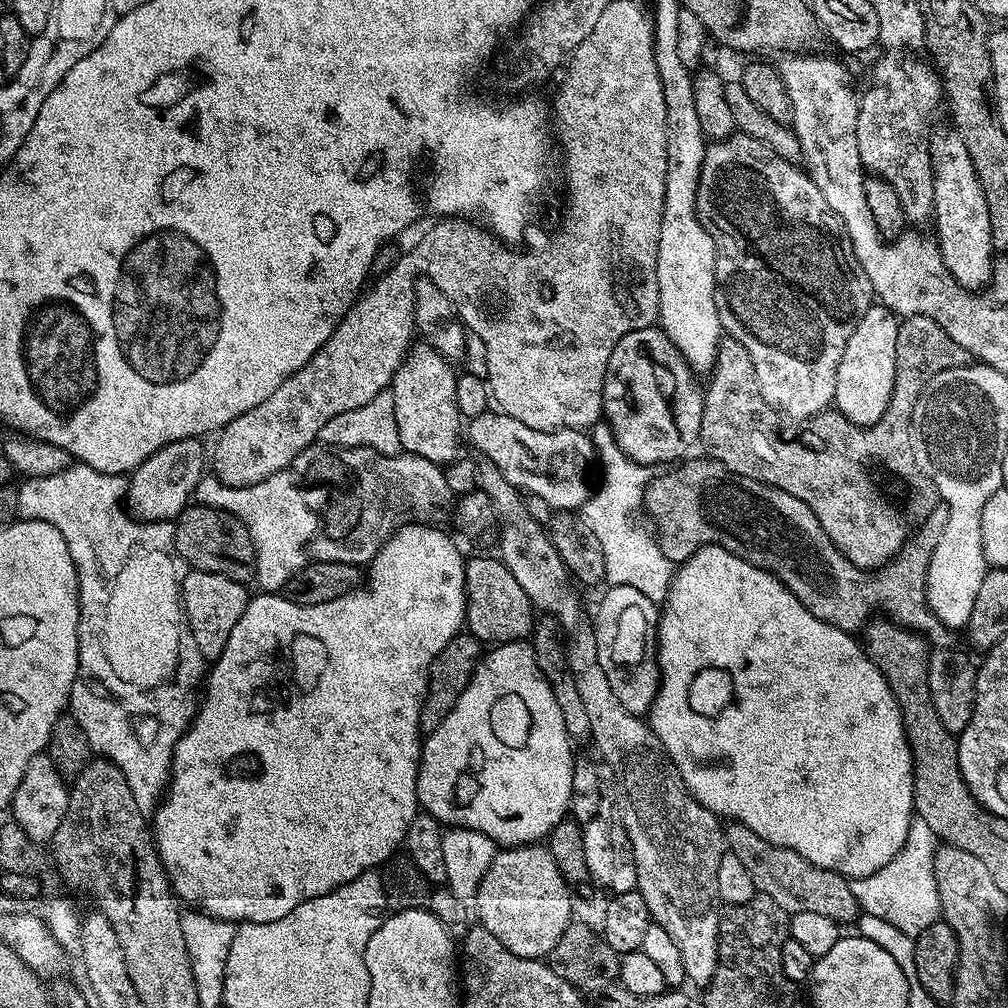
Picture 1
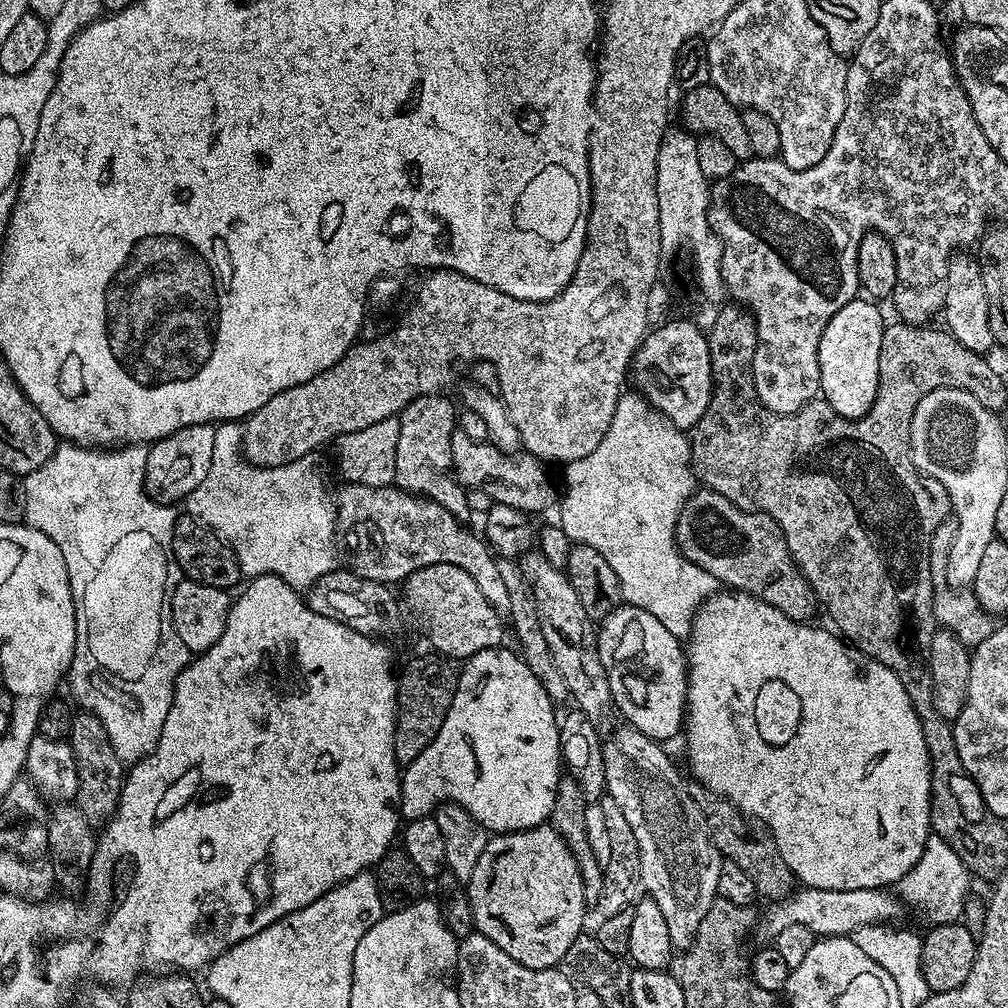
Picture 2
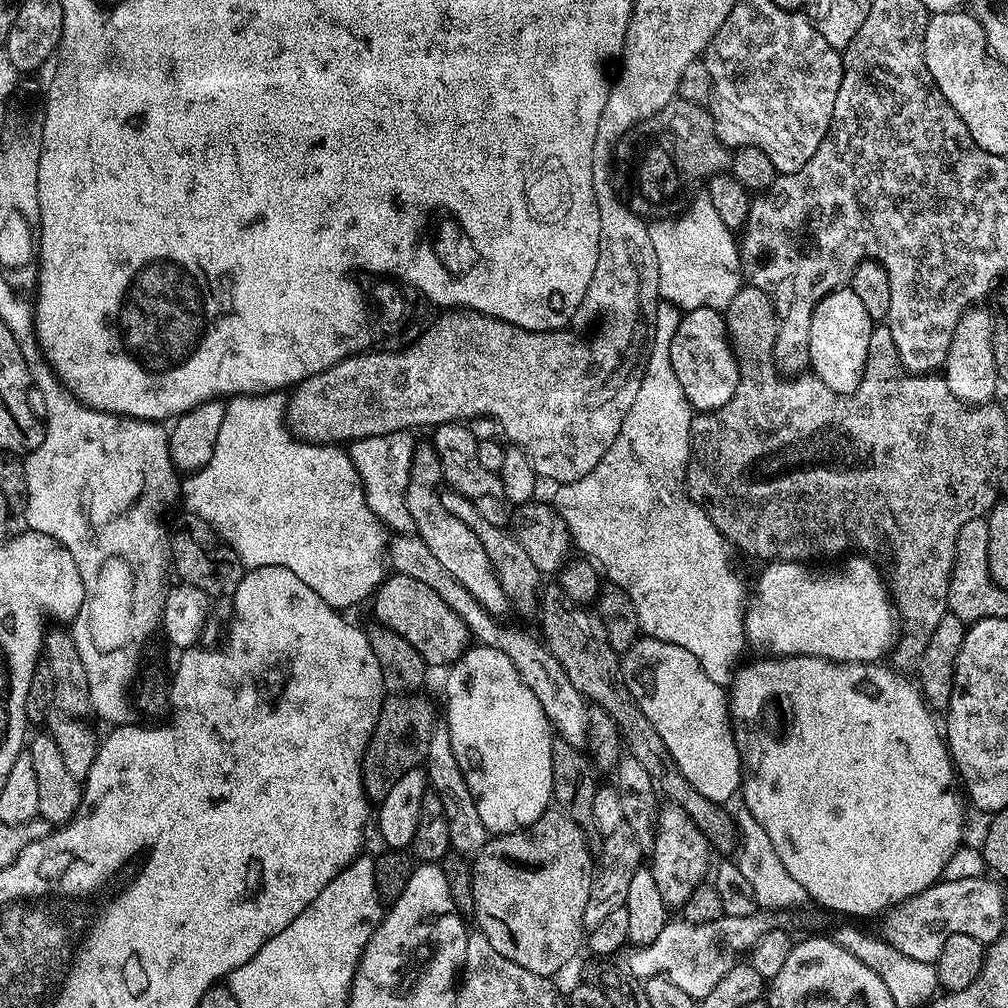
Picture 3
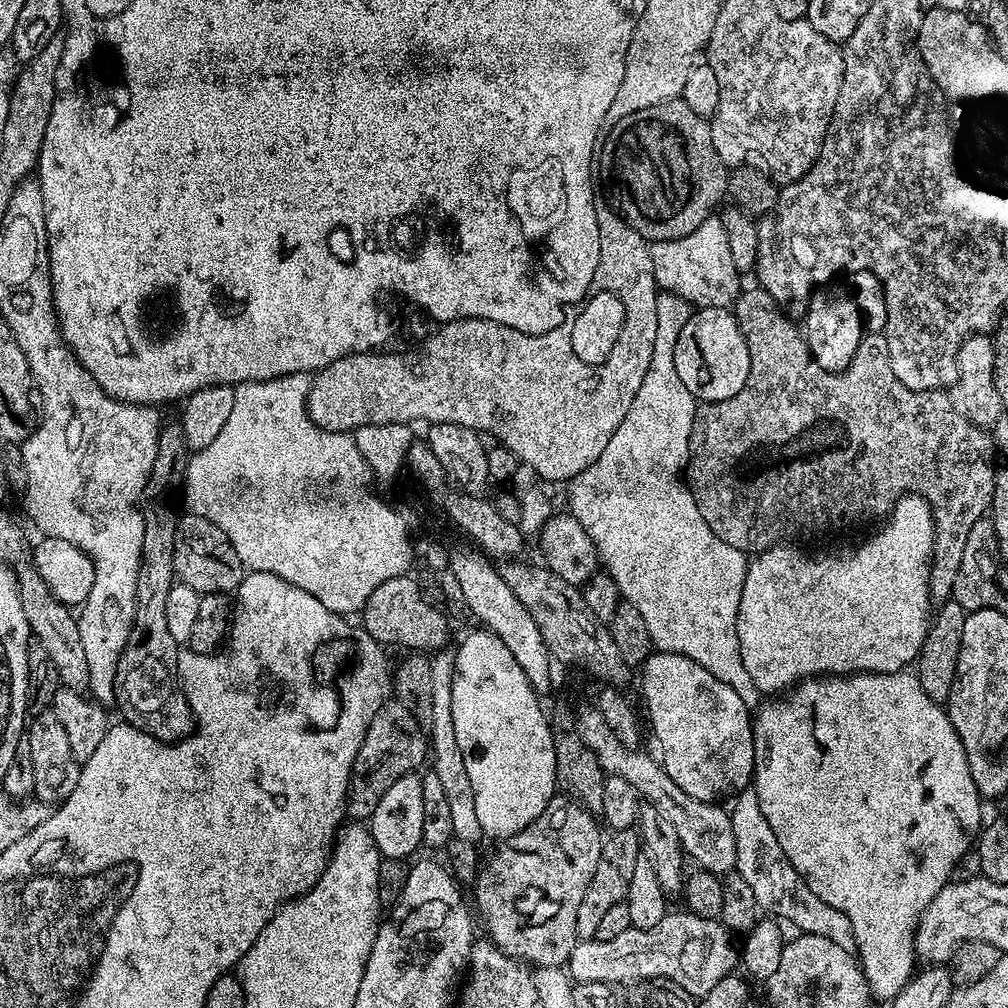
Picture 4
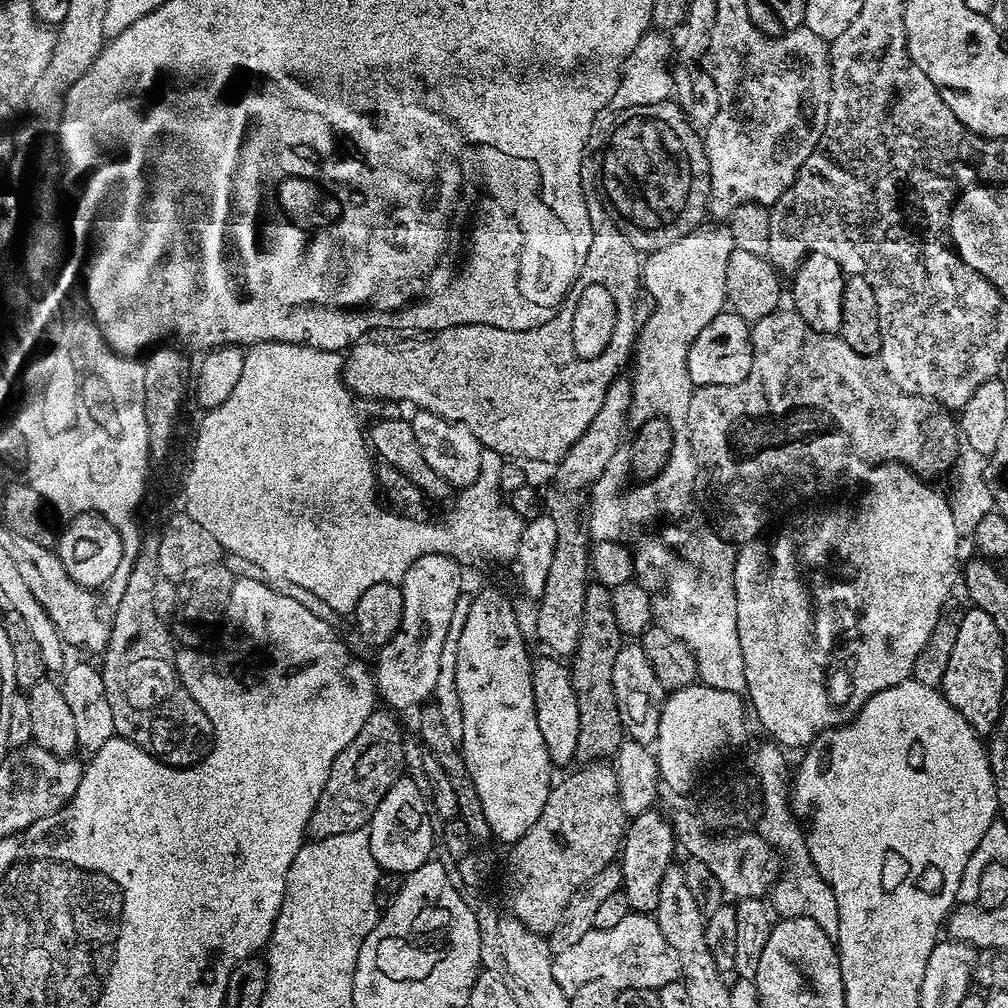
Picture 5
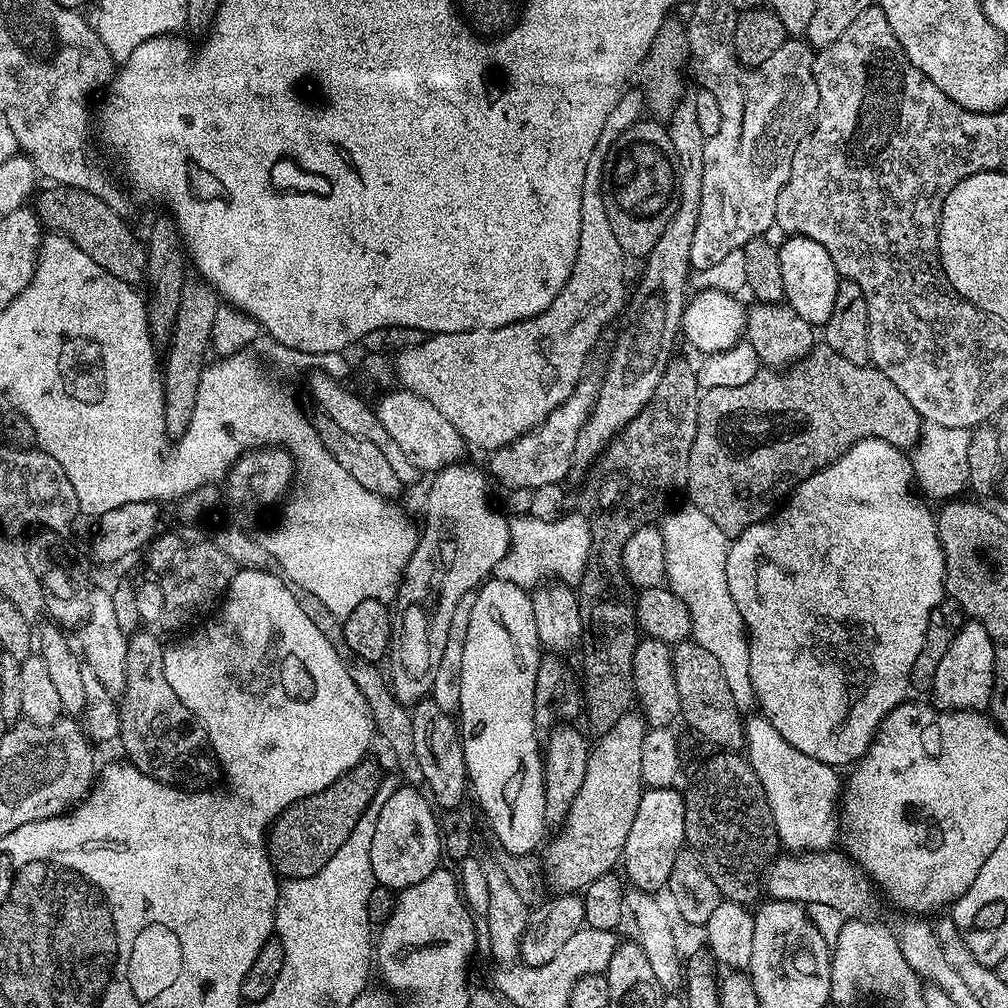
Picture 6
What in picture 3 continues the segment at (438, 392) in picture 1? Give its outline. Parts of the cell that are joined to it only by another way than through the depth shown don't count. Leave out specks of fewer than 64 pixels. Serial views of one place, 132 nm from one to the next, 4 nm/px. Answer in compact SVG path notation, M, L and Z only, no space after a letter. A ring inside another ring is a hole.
M424 442L415 449L413 462L409 470L409 486L405 492L406 507L410 510L411 517L414 518L416 527L415 535L419 536L426 546L430 546L430 554L466 586L466 590L484 608L493 614L500 614L504 607L509 607L510 601L507 594L502 590L502 586L496 577L496 571L490 566L490 558L486 558L486 550L482 550L482 542L478 542L478 534L462 522L462 518L454 518L442 506L442 466L438 454L431 446L431 443Z

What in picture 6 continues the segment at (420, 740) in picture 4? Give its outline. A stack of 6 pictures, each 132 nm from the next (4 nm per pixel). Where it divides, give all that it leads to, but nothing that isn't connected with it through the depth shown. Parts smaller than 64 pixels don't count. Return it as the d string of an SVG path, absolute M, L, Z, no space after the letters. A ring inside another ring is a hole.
M365 758L326 790L299 800L276 817L270 829L268 857L276 869L277 877L305 880L318 874L318 870L326 866L332 848L336 848L348 836L349 829L353 829L364 805L377 799L376 790L379 786L380 768L372 758Z

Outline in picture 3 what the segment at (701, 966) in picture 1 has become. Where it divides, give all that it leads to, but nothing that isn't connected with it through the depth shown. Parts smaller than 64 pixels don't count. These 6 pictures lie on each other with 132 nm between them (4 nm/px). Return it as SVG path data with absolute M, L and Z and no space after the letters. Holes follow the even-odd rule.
M661 807L654 817L650 867L654 874L654 882L658 882L658 894L662 894L662 902L667 904L669 909L680 910L690 898L690 894L694 894L694 890L705 883L709 875L710 845L702 830L698 830L695 822L681 808L667 807Z

